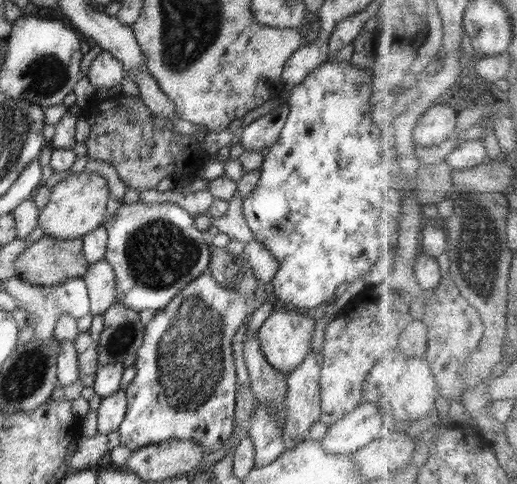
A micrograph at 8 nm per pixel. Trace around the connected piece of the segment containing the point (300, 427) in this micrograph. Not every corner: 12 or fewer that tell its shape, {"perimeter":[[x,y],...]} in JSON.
{"perimeter":[[322,352],[286,377],[285,438],[308,439],[320,419]]}

